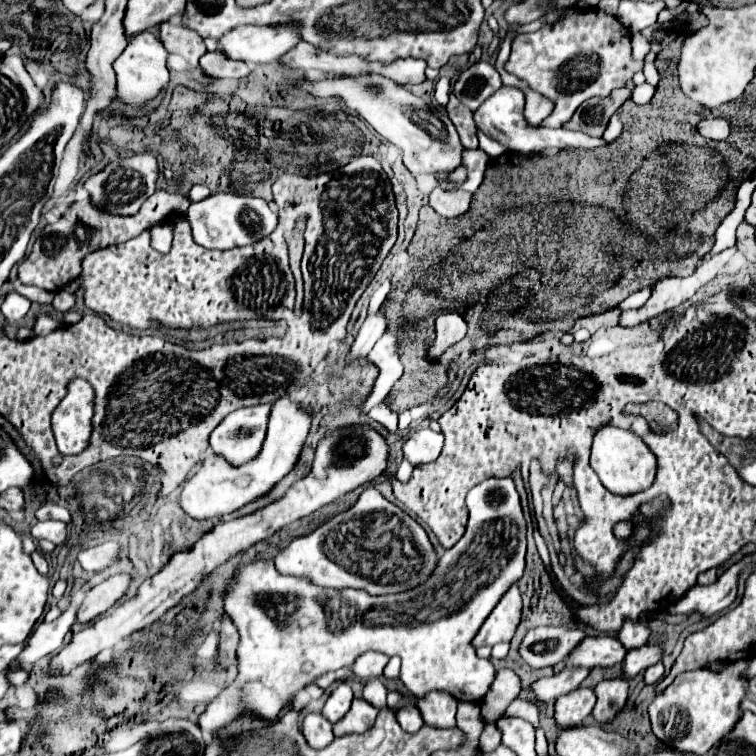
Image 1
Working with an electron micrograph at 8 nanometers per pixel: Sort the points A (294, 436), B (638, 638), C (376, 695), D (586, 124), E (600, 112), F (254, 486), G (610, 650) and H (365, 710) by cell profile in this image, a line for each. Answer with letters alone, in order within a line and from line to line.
A F
B
C
D E
G
H

